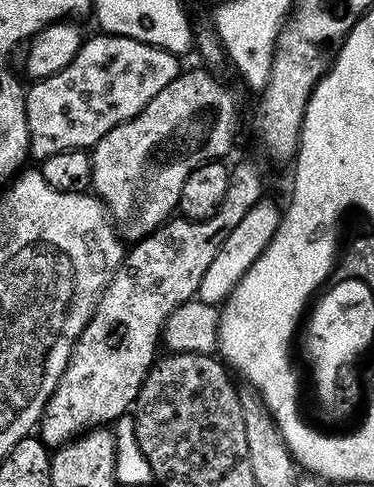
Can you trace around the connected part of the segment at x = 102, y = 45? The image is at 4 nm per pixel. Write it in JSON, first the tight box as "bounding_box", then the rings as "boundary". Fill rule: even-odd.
{"bounding_box":[23,33,181,161],"boundary":[[[95,33],[95,36],[84,38],[81,49],[65,69],[53,73],[53,77],[34,80],[27,91],[27,104],[23,111],[27,132],[29,133],[29,155],[33,160],[42,161],[69,149],[90,149],[95,146],[109,129],[137,117],[161,89],[169,85],[181,74],[180,56],[169,53],[157,45],[137,41],[133,37]]]}

